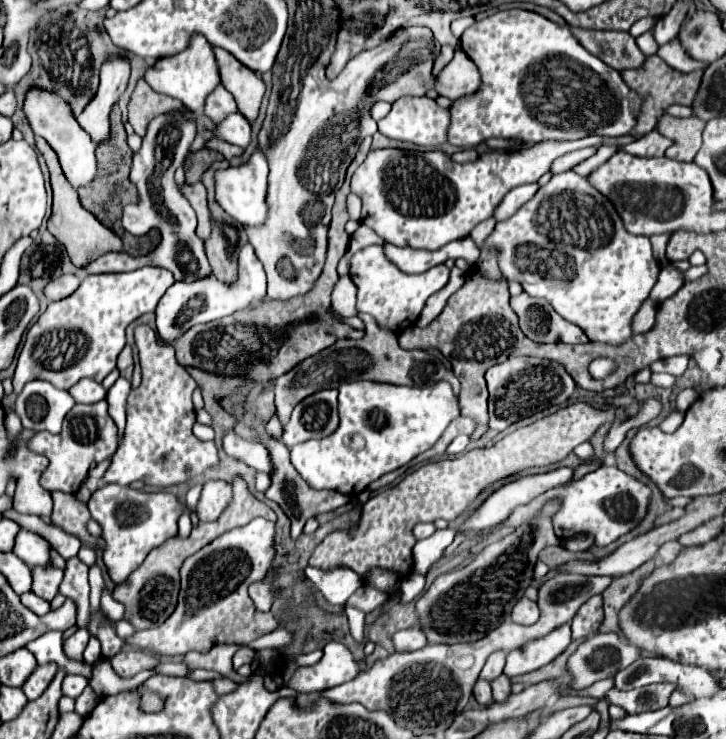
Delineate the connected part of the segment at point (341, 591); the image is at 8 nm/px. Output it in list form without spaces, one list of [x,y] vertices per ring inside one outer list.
[[[308,566],[306,576],[316,584],[316,588],[324,594],[326,602],[332,606],[346,604],[352,592],[362,586],[362,580],[358,574],[354,570],[343,567],[334,566],[324,570],[316,566]]]

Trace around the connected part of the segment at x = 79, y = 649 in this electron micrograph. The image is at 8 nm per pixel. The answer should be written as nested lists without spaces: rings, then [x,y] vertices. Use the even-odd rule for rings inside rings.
[[[78,628],[70,638],[66,638],[66,640],[64,640],[64,652],[66,652],[66,658],[84,662],[82,652],[84,652],[84,648],[86,648],[86,644],[88,644],[88,638],[90,638],[88,628]]]

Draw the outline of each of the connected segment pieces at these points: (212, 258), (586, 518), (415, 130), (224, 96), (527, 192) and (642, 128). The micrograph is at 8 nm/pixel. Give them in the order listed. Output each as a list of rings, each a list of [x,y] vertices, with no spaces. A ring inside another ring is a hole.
[[[212,162],[210,168],[202,174],[202,182],[208,182],[208,210],[212,214],[212,232],[208,240],[204,240],[204,248],[214,272],[222,276],[222,280],[232,280],[240,242],[244,244],[248,240],[240,224],[232,216],[226,216],[226,212],[222,212],[214,200],[214,172],[218,168],[222,168],[222,164]]]
[[[600,466],[578,482],[570,482],[558,488],[562,508],[554,518],[554,532],[560,540],[576,534],[590,532],[596,536],[598,546],[608,546],[618,536],[630,532],[646,514],[650,488],[614,466]]]
[[[400,98],[392,110],[378,120],[378,130],[396,140],[414,142],[420,146],[438,146],[446,142],[448,110],[436,106],[430,98]]]
[[[220,84],[214,88],[214,92],[208,94],[206,102],[204,102],[204,114],[212,120],[212,122],[218,122],[222,120],[222,116],[228,116],[230,112],[236,112],[236,102],[232,98],[232,94]]]
[[[526,184],[526,186],[514,188],[512,192],[508,192],[508,194],[502,198],[502,204],[496,206],[496,210],[494,210],[494,214],[492,214],[494,220],[500,222],[500,220],[510,218],[536,190],[538,190],[538,184]]]
[[[656,54],[654,56],[646,56],[646,60],[644,60],[644,64],[640,68],[636,68],[636,70],[634,68],[628,68],[628,70],[622,70],[620,74],[622,74],[624,82],[642,96],[640,116],[638,116],[638,122],[636,122],[634,130],[630,132],[630,136],[644,136],[646,132],[654,130],[658,118],[664,114],[664,108],[668,108],[672,104],[690,106],[694,102],[694,96],[698,92],[698,84],[700,84],[700,78],[702,78],[702,70],[694,70],[694,72],[682,74],[682,72],[670,68]]]

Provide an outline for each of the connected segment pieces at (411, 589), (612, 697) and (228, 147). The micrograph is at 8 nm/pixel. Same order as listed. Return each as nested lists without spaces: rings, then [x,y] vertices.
[[[418,572],[408,574],[408,576],[402,580],[402,584],[400,584],[400,590],[402,590],[402,600],[400,600],[400,604],[408,604],[408,602],[412,602],[418,594],[422,594],[424,584],[426,584],[426,574],[418,574]]]
[[[648,684],[642,688],[634,688],[634,690],[618,690],[612,688],[606,694],[606,700],[610,704],[622,706],[628,714],[640,714],[646,710],[660,710],[664,706],[668,706],[668,698],[674,690],[674,684]]]
[[[214,138],[214,140],[210,140],[208,144],[206,144],[206,148],[212,148],[212,150],[218,150],[226,160],[230,160],[232,156],[238,156],[238,154],[242,154],[242,148],[238,148],[238,146],[234,146],[234,144],[228,144],[228,142],[224,142],[224,140],[218,140],[218,138]]]

